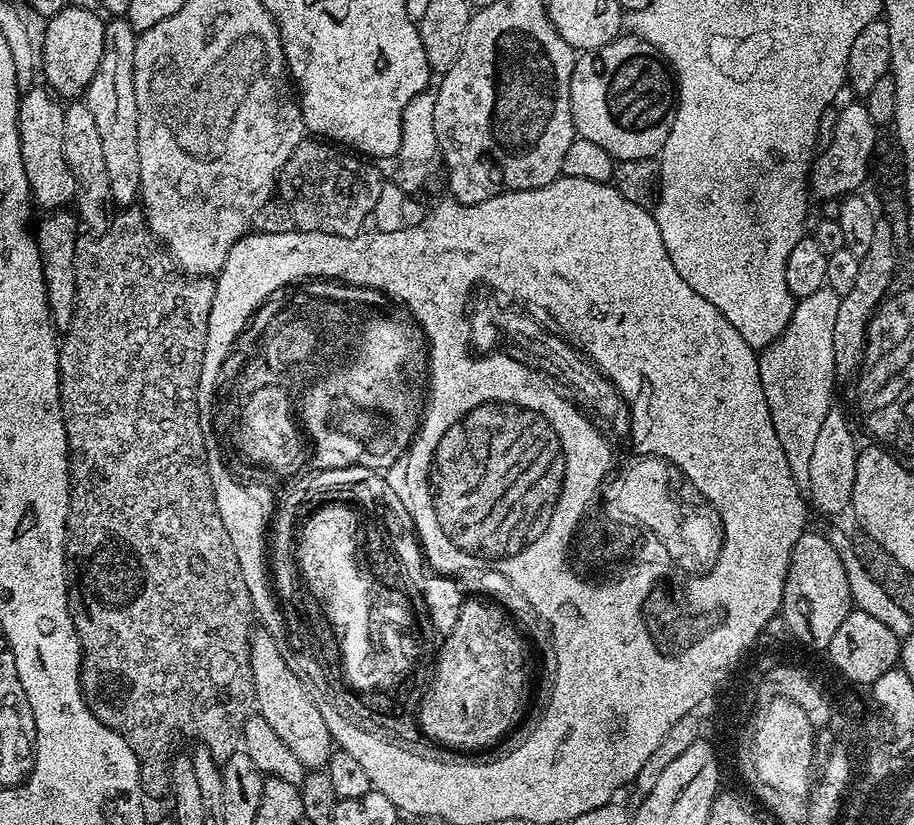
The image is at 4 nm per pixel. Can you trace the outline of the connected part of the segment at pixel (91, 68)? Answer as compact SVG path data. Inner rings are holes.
M65 7L58 14L47 17L44 28L44 41L38 44L38 64L44 67L43 83L61 101L72 102L83 97L88 84L102 62L104 49L104 25L99 11L78 10Z

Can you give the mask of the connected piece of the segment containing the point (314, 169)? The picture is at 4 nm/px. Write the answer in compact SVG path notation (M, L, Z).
M306 138L300 143L277 176L276 192L288 209L291 223L302 232L361 235L382 183L377 170L363 162L361 157L328 142Z

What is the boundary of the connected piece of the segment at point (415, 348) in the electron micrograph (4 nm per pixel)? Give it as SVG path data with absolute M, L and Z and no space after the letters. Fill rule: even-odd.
M314 278L303 281L299 288L304 295L334 302L343 306L350 317L362 320L345 364L312 385L302 398L300 418L309 441L311 438L314 444L314 468L323 472L326 464L332 464L334 411L354 404L350 406L359 411L376 410L384 416L384 424L377 423L373 427L374 446L364 446L359 465L386 472L407 452L423 417L426 394L421 383L419 386L417 382L419 378L421 381L428 368L428 346L424 332L409 317L390 316L372 308L362 300L363 295L353 285Z

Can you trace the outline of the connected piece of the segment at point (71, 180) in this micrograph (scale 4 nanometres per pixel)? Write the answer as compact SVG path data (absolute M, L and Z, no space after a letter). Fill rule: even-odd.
M32 86L28 92L19 97L16 105L16 121L20 135L20 154L22 170L25 171L26 182L31 201L44 208L56 210L66 202L71 203L76 194L76 179L66 166L62 154L62 122L65 105L47 87Z

